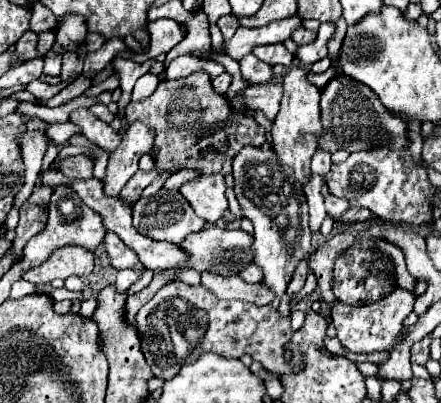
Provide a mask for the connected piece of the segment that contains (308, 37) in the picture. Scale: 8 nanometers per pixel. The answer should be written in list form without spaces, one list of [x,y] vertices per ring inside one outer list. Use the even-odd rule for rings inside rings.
[[[300,28],[300,30],[294,30],[294,32],[292,32],[292,40],[294,40],[298,46],[314,42],[314,36],[316,36],[316,34],[310,32],[310,30],[306,30],[306,28]]]

